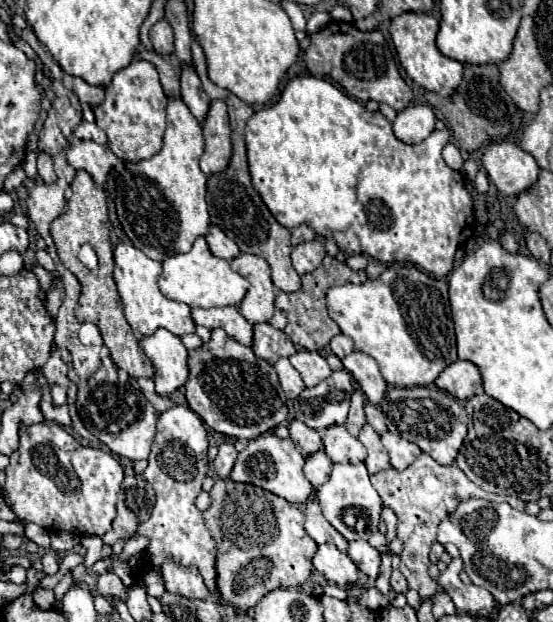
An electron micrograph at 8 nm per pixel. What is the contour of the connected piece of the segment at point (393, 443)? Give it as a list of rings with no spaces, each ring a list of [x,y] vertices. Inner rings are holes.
[[[384,433],[382,443],[384,443],[386,451],[390,453],[392,467],[398,469],[398,471],[404,471],[410,463],[414,463],[422,455],[418,445],[412,445],[410,441],[404,441],[402,437],[396,437],[394,433]]]

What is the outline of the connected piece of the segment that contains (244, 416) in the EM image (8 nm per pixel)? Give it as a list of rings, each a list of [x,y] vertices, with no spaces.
[[[214,329],[212,339],[208,343],[204,343],[196,351],[190,351],[188,367],[190,367],[190,379],[186,385],[188,405],[214,431],[226,437],[254,439],[262,433],[272,431],[274,427],[288,419],[286,397],[278,383],[274,367],[270,385],[270,363],[256,359],[250,347],[240,345],[236,339],[228,337],[224,329]]]

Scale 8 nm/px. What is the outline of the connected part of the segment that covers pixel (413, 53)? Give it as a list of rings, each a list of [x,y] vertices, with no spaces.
[[[402,13],[392,19],[390,23],[390,37],[394,41],[394,47],[398,51],[400,65],[408,73],[408,77],[418,83],[420,87],[438,93],[440,97],[450,97],[456,87],[462,81],[464,67],[460,61],[454,61],[450,57],[444,57],[436,47],[436,33],[440,29],[440,23],[436,17],[426,13]]]

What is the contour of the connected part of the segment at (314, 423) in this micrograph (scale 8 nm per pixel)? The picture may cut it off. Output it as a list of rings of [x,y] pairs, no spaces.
[[[334,371],[328,381],[300,393],[298,401],[294,401],[296,419],[302,419],[316,431],[324,431],[330,425],[344,425],[354,391],[350,373]]]

